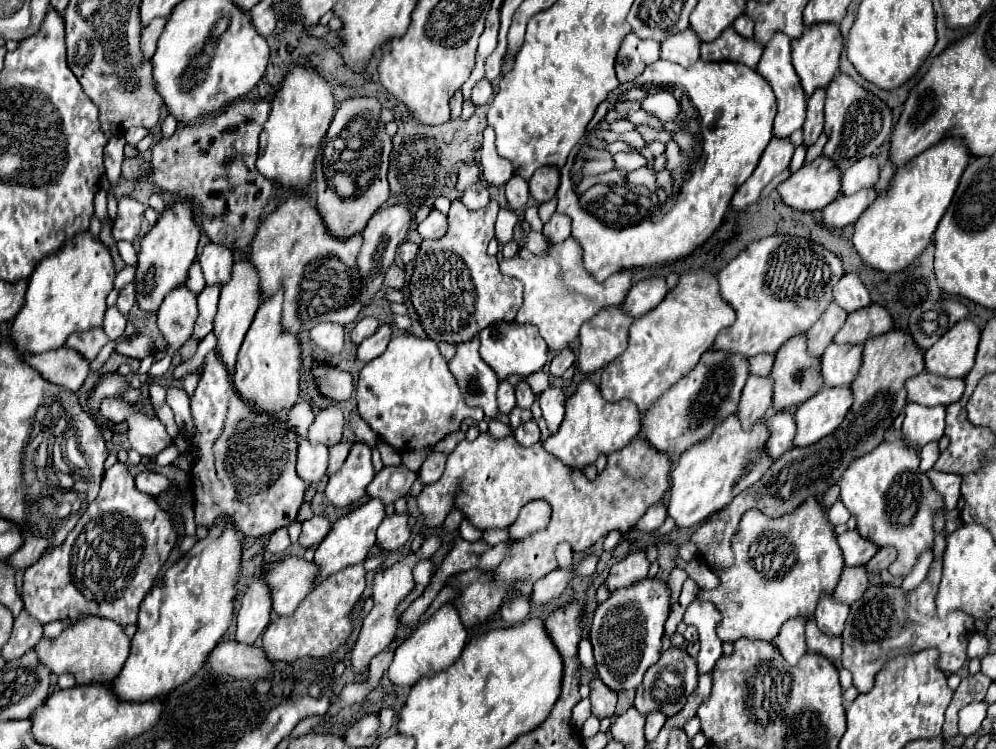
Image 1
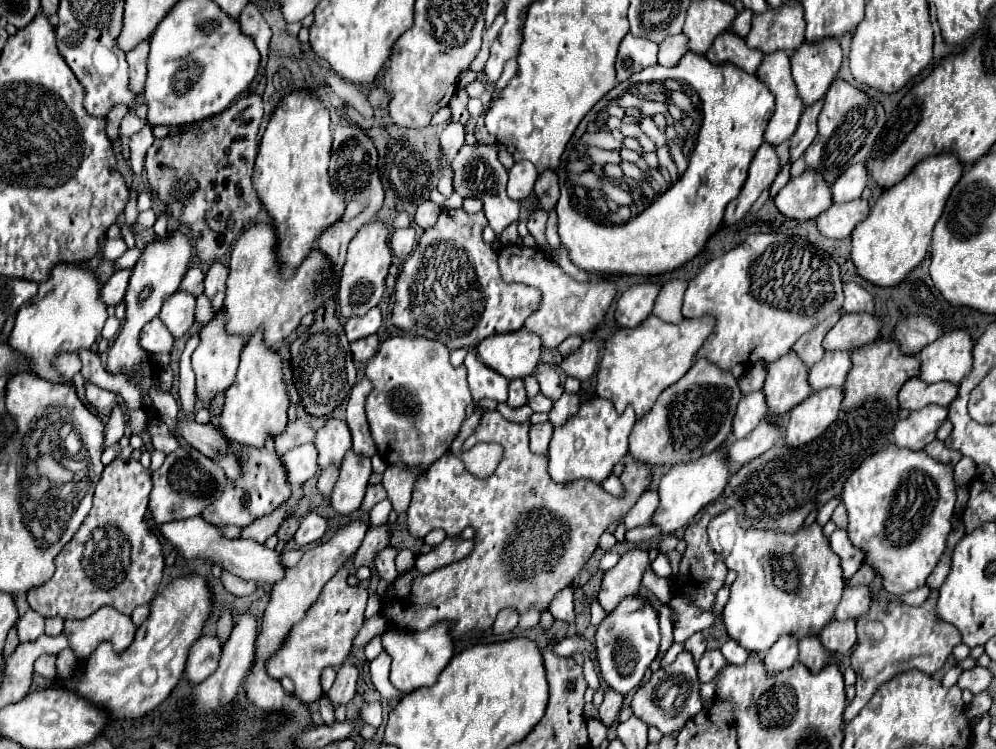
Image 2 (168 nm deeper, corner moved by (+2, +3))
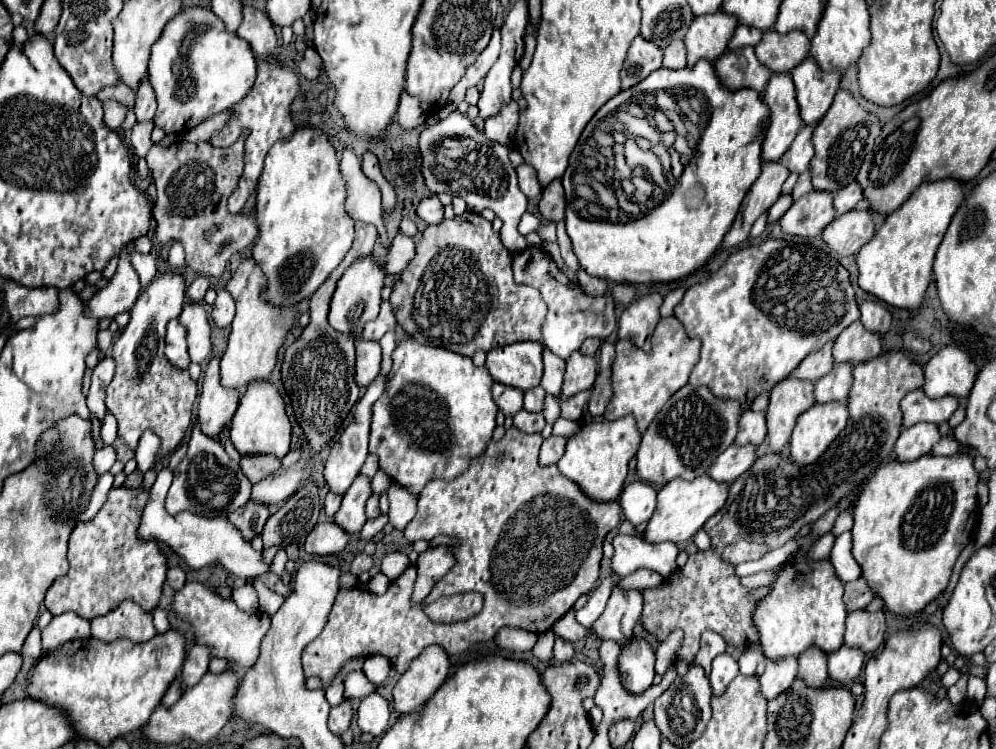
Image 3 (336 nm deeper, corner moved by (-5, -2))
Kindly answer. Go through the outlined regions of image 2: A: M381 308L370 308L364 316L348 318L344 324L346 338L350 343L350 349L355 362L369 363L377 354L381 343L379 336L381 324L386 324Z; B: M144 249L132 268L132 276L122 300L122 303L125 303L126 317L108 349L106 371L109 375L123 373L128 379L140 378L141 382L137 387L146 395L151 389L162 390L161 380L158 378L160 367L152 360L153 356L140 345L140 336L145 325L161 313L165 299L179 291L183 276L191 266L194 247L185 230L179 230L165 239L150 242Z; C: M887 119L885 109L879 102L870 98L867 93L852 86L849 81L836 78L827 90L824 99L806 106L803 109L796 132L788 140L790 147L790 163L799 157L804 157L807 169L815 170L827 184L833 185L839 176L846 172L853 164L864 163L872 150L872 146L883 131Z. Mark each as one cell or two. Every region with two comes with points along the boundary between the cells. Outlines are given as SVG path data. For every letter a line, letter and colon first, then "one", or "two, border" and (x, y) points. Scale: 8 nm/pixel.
A: two, border (378, 335), (371, 334), (350, 343)
B: one
C: two, border (824, 99), (817, 118), (817, 132), (804, 150), (804, 156)

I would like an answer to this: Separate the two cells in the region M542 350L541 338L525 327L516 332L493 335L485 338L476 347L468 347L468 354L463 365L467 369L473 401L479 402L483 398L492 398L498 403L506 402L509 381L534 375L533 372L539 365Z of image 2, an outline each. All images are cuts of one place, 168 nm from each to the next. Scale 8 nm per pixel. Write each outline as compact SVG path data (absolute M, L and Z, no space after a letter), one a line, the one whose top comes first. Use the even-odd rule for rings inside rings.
M525 327L485 338L476 346L478 357L485 366L507 380L534 375L542 350L541 338Z
M468 347L468 354L463 365L467 369L469 389L473 401L479 402L483 398L492 398L492 400L501 403L508 400L510 380L485 366L478 357L476 347Z

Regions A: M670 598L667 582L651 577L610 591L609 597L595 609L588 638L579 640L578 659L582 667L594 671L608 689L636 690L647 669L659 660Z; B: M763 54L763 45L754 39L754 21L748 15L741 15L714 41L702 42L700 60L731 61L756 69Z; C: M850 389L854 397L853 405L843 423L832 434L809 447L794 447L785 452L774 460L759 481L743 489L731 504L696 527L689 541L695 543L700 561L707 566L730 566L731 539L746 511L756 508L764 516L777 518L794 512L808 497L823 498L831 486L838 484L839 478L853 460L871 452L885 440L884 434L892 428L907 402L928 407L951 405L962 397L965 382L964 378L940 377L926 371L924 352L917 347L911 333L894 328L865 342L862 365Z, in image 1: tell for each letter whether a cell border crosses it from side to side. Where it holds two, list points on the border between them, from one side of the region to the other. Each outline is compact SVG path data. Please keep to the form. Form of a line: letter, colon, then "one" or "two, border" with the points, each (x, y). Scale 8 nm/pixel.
A: two, border (588, 637), (595, 662), (594, 671)
B: two, border (732, 26), (740, 35), (753, 38)
C: two, border (924, 370), (911, 376), (904, 383), (906, 399), (908, 401)

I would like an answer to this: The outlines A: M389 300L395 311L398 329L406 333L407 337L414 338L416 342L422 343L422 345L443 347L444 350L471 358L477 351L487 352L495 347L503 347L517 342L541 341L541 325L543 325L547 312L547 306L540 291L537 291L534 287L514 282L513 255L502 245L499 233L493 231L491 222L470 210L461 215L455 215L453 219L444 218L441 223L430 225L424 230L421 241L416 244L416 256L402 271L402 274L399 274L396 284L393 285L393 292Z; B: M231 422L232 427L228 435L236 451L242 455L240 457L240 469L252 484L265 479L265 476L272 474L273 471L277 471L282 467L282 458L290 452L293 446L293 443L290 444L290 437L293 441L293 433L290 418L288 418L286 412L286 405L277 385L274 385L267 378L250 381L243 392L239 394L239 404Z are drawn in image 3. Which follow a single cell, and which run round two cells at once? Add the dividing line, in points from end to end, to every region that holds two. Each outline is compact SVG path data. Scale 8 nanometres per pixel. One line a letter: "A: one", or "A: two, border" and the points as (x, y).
A: one
B: two, border (242, 455), (247, 453), (273, 454), (280, 460)

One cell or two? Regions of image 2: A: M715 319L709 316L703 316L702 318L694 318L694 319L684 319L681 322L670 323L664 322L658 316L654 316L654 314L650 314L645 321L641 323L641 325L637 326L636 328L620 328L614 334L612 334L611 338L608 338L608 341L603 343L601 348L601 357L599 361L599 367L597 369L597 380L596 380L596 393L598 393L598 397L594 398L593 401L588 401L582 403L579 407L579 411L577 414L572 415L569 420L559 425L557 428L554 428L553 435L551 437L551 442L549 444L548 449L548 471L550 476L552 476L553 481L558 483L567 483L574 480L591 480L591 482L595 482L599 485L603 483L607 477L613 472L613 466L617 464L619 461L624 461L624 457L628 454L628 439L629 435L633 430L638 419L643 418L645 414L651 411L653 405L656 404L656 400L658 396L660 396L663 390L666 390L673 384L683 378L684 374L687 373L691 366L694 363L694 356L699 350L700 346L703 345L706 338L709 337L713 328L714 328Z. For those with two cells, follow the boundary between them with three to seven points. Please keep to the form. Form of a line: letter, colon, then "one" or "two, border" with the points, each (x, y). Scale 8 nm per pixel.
A: two, border (598, 397), (608, 399), (619, 411), (630, 406), (638, 418)

